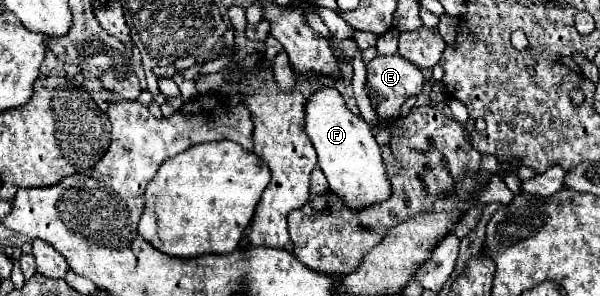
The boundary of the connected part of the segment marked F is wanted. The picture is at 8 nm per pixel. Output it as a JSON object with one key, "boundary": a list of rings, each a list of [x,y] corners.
{"boundary":[[[322,86],[308,98],[306,134],[316,148],[318,166],[326,174],[330,190],[338,192],[346,200],[348,208],[360,210],[390,196],[390,182],[372,130],[358,114],[348,110],[344,96],[336,88]]]}

